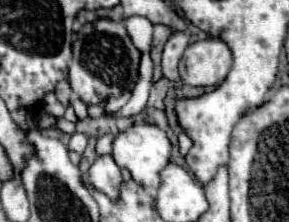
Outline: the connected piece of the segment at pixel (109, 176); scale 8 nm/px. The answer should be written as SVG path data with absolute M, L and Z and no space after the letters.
M111 154L99 156L93 162L93 166L87 172L87 180L93 184L93 188L105 192L109 198L119 198L121 170Z

